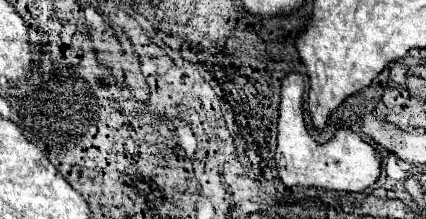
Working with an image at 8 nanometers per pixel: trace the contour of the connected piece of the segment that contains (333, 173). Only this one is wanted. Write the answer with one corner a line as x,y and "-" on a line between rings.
292,71
280,85
280,121
278,121
278,149
276,167
286,187
322,187
334,191
364,191
380,175
380,155
352,129
338,129
328,143
316,143
306,131
302,117
304,79

